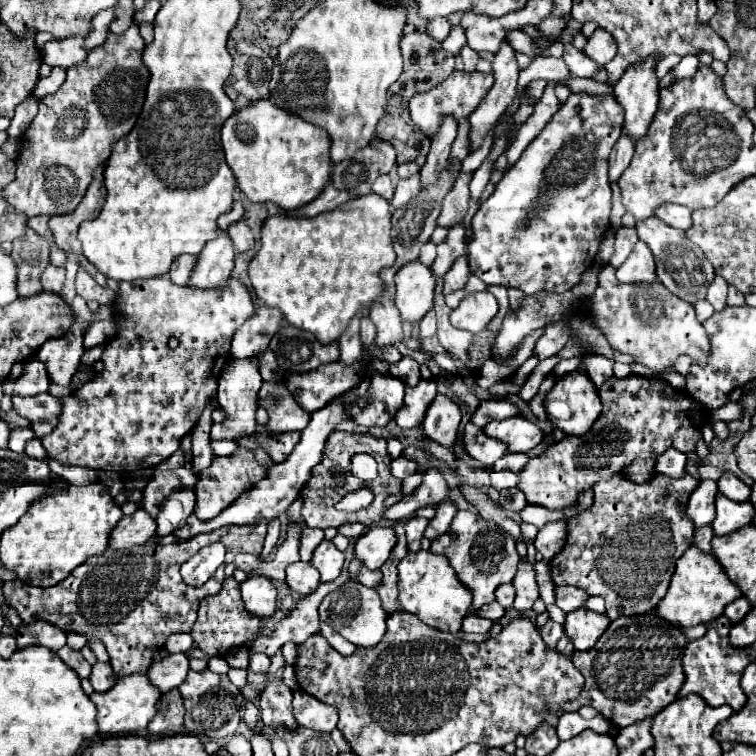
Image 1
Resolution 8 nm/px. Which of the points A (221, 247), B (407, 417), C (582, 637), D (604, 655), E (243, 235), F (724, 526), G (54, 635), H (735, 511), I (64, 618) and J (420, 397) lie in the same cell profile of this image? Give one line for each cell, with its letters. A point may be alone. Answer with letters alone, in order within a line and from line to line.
A
B J
C
D
E
F H
G
I

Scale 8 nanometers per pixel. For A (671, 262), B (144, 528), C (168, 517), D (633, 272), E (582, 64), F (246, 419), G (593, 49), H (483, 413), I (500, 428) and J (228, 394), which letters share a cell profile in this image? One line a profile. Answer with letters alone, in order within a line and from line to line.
A
B
C
D
E
F J
G
H
I

